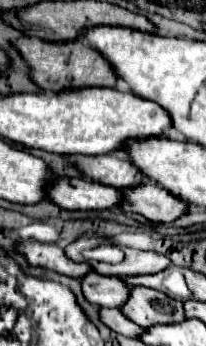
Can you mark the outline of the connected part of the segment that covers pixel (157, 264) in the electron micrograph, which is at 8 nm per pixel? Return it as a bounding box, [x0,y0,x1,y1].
[87,248,171,276]

